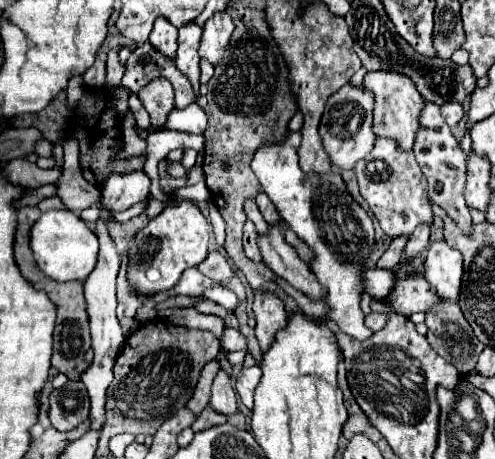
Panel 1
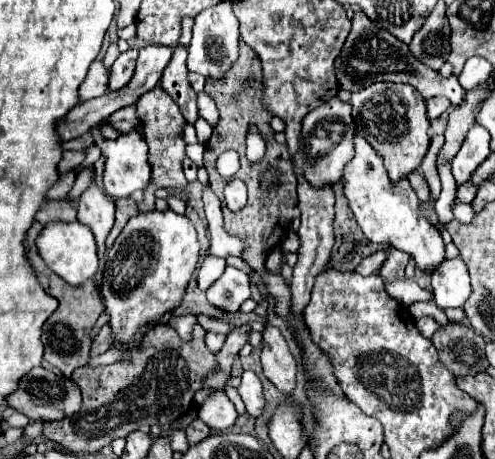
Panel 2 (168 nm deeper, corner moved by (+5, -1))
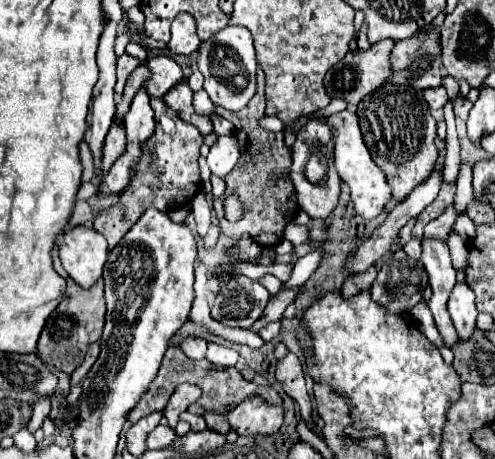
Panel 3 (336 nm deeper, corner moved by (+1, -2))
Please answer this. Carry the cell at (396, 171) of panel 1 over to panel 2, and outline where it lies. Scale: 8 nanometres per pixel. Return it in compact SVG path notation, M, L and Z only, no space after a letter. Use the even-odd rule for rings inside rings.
M355 137L355 157L345 167L343 191L349 199L349 207L355 213L361 231L371 243L385 243L395 249L407 251L409 255L413 255L417 267L423 271L433 271L445 259L443 239L421 213L419 199L411 189L407 177L393 183L387 175L383 159L363 137Z

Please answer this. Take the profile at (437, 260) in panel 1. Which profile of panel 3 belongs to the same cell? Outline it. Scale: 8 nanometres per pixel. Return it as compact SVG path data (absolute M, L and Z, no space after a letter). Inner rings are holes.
M463 282L463 284L455 284L447 310L451 314L451 320L457 328L457 334L461 336L461 340L471 340L473 332L475 332L475 322L477 322L477 308L475 308L475 294L471 292L471 288Z

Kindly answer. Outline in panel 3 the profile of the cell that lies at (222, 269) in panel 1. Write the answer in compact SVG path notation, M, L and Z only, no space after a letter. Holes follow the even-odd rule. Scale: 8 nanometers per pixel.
M247 276L233 278L215 298L211 316L225 326L251 328L269 302L269 292L257 280Z

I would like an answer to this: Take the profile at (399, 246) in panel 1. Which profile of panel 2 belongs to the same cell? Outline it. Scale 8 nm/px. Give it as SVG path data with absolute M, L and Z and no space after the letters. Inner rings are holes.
M381 249L381 251L377 251L377 253L365 257L365 259L357 265L355 273L363 275L363 277L367 277L367 275L371 275L371 273L377 273L379 267L383 265L383 259L387 259L387 253L389 253L387 249Z

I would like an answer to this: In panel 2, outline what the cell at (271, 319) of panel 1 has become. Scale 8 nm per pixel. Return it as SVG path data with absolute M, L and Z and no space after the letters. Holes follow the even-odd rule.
M265 325L261 335L263 335L263 341L261 341L261 367L263 367L265 377L281 393L293 393L297 363L291 355L291 349L289 349L283 333L273 325Z

